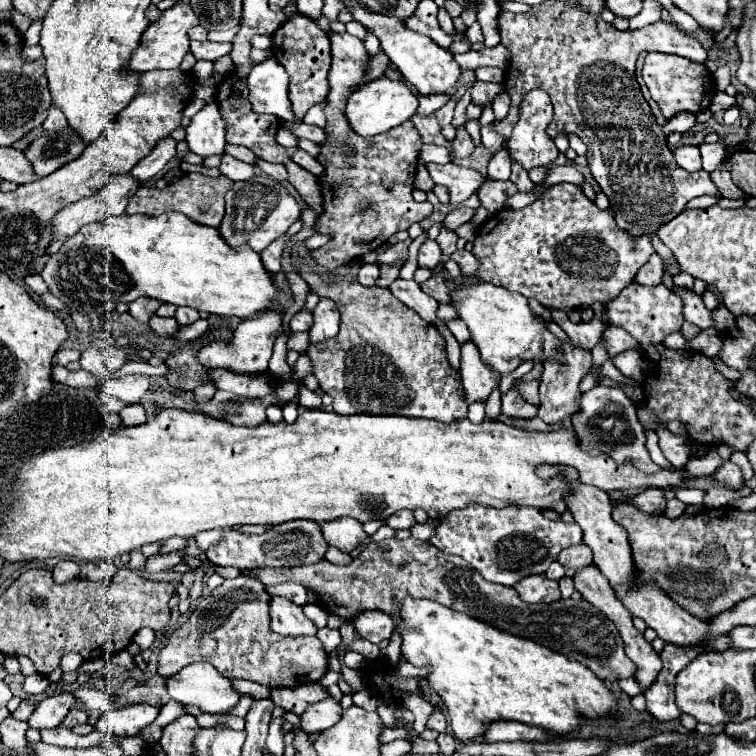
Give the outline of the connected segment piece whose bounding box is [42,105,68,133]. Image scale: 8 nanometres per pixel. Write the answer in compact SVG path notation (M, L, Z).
M52 105L50 111L48 111L48 119L44 121L42 127L44 127L46 131L52 131L52 133L54 133L54 131L62 131L66 125L68 125L68 123L66 123L66 119L64 119L64 113L62 113L58 107Z

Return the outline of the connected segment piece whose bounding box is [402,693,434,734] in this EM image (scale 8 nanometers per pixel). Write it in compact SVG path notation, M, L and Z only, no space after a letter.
M407 693L402 698L402 706L410 710L415 717L413 724L419 734L426 729L426 723L434 711L434 706L419 695Z

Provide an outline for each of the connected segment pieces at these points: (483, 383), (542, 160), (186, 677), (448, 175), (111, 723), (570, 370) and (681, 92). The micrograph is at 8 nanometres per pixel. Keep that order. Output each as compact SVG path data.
M472 341L462 343L460 375L468 403L486 401L490 391L496 387L496 379L492 379L492 371L480 361L480 351Z
M532 89L532 91L528 91L528 95L524 95L522 105L520 105L518 123L512 129L512 135L508 139L508 151L510 151L510 157L516 163L520 163L526 171L530 171L534 167L552 165L556 161L556 157L560 155L558 147L554 145L554 139L546 133L546 127L552 121L553 114L552 101L550 101L550 95L546 91Z
M192 663L184 667L182 671L178 671L176 675L164 677L164 685L166 685L170 699L180 701L184 705L198 707L204 713L224 713L230 707L234 707L240 699L240 695L232 689L232 681L218 675L218 671L210 663Z
M428 163L426 169L428 169L434 183L444 185L450 191L450 203L452 205L464 203L482 183L492 181L488 175L482 177L478 171L460 167L456 163L446 163L446 165Z
M148 703L126 705L126 707L120 707L116 711L110 711L110 713L104 713L102 717L98 717L94 727L108 735L136 737L144 727L152 725L152 721L158 717L158 713L160 713L160 709L152 707Z
M570 337L560 343L560 351L564 357L564 365L556 361L546 361L544 363L544 375L542 375L542 385L540 385L540 407L538 407L538 417L542 417L546 423L556 423L564 421L570 417L576 407L580 405L580 381L592 367L592 353L588 349L572 345Z
M648 53L644 59L644 69L642 77L650 89L652 99L658 103L660 111L664 113L666 119L674 117L676 113L690 111L698 113L708 109L714 93L716 93L716 83L712 73L706 69L704 63L694 63L690 59L678 57L678 55L668 55L668 53Z

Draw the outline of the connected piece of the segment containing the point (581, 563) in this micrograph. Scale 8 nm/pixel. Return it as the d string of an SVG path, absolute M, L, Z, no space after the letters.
M586 545L566 547L566 549L558 555L558 561L560 561L566 569L576 571L576 569L586 567L588 563L592 563L592 551L590 551L590 547L586 547Z

